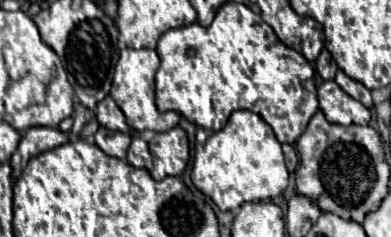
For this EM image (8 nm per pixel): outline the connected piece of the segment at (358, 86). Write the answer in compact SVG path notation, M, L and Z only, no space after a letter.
M341 69L337 71L335 81L339 83L339 87L343 87L343 91L347 91L353 99L359 99L365 107L371 107L371 105L373 105L373 101L371 101L371 91L369 91L363 83L359 83L359 81L355 81L355 79L351 79L351 77L347 77Z

